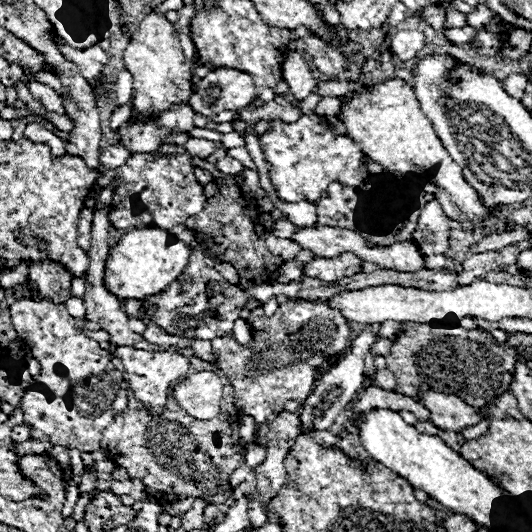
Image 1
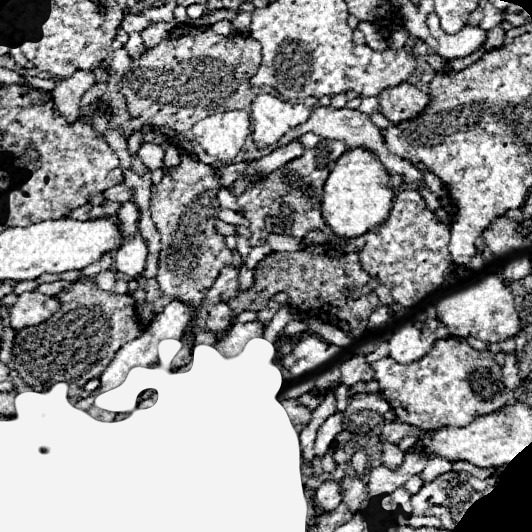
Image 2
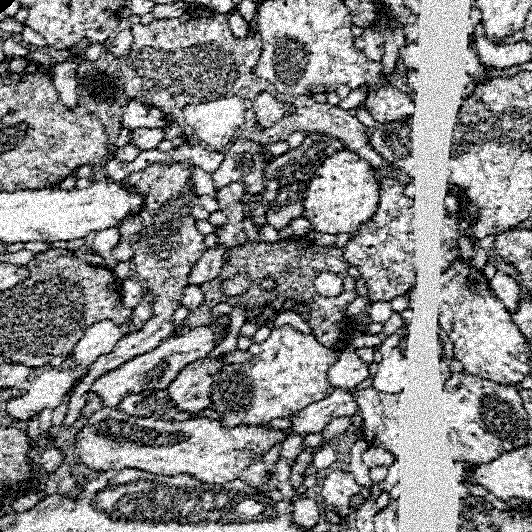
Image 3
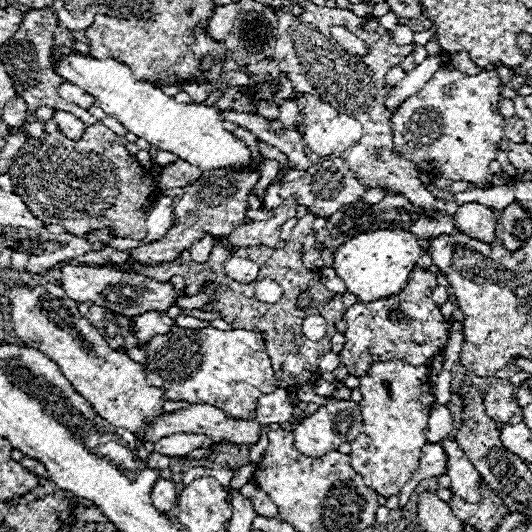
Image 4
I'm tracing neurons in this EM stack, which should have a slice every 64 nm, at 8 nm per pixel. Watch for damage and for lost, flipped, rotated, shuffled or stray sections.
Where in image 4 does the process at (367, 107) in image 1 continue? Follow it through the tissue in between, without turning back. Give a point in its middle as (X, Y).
(42, 316)

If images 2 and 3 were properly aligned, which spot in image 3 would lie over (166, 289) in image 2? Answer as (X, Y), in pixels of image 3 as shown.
(144, 271)

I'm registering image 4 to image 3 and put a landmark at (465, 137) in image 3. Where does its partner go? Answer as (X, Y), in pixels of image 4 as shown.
(489, 273)

